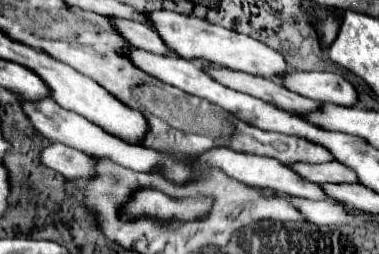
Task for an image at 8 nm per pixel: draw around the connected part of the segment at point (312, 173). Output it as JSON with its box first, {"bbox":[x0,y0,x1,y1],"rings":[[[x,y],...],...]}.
{"bbox":[292,162,360,184],"rings":[[[326,162],[326,164],[292,164],[292,170],[296,170],[300,176],[304,176],[310,182],[316,184],[348,184],[348,182],[360,182],[356,172],[352,168],[340,164],[340,162]]]}

